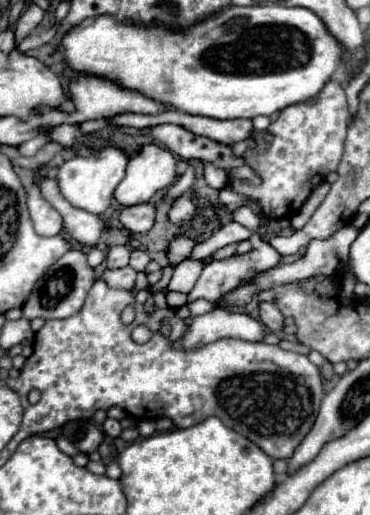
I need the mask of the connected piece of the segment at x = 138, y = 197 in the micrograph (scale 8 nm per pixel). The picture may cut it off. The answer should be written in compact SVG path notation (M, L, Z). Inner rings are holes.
M148 144L142 148L142 152L130 154L126 176L114 190L114 198L122 206L144 204L156 190L174 182L176 158L168 150Z

